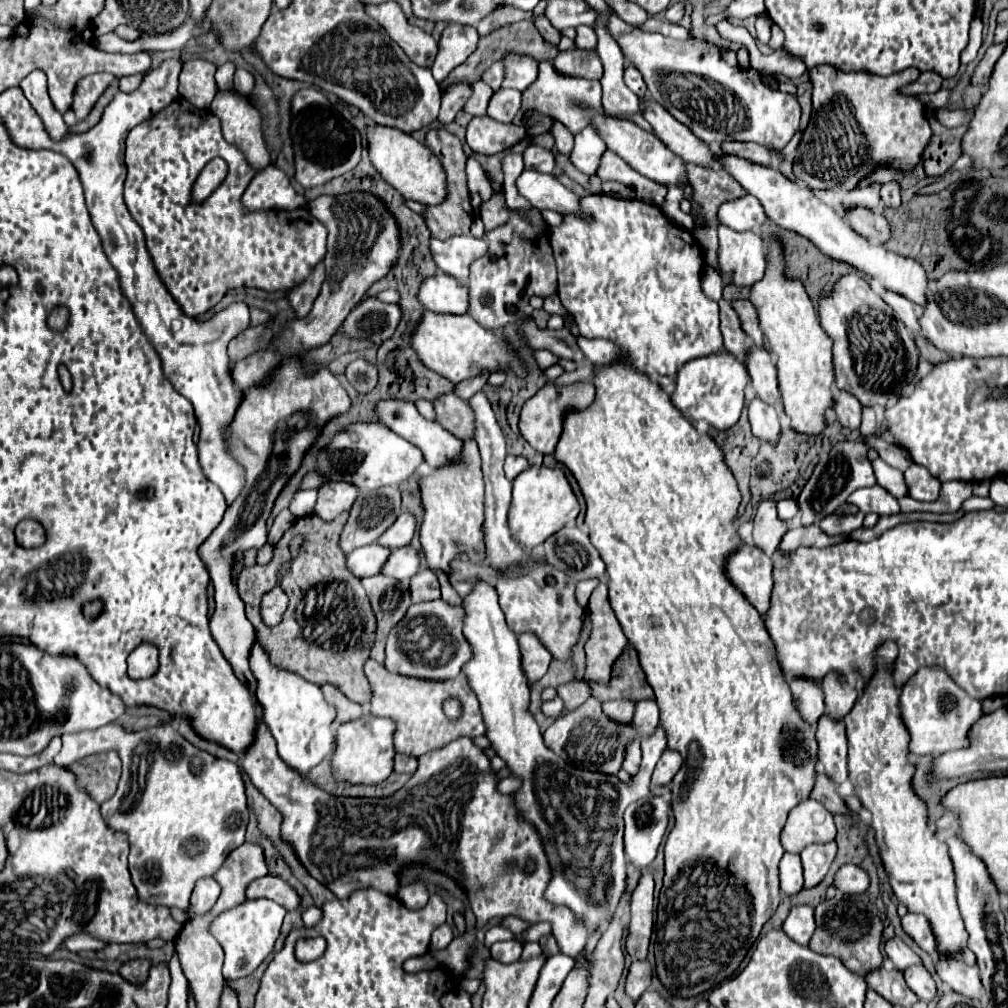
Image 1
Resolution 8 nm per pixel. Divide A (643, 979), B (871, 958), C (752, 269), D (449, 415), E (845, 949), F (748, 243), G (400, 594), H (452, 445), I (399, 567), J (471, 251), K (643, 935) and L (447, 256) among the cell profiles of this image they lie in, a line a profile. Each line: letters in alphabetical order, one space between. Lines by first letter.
A
B E
C F
D
G
H
I
J L
K

